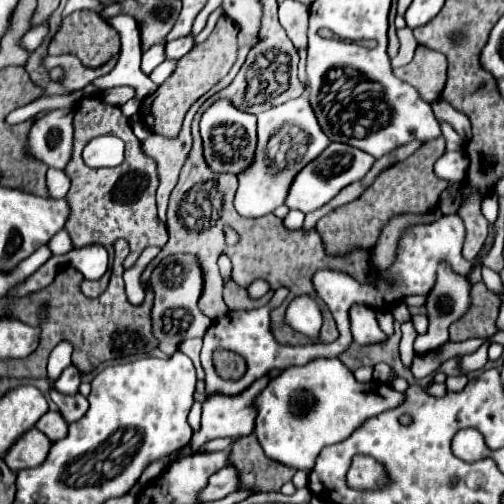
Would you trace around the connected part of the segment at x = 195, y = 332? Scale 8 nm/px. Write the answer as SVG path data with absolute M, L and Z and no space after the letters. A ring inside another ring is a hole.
M177 253L165 257L151 275L151 289L155 293L153 305L153 329L159 339L159 349L165 355L173 355L177 347L189 337L203 337L211 319L199 309L199 299L203 295L203 269L197 255Z

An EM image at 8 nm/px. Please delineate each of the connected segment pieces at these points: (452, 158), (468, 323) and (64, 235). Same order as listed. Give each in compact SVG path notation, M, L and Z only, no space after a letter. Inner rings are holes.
M465 150L446 151L445 155L435 163L435 173L437 177L453 183L461 183L467 175L467 167L469 167L469 159L465 155Z
M483 283L471 287L471 307L463 319L449 327L451 341L463 341L467 337L481 337L487 339L495 335L497 329L497 315L499 315L499 297L493 295Z
M61 229L51 241L49 241L49 247L53 251L53 255L65 255L73 249L73 241L69 237L69 233L65 229Z

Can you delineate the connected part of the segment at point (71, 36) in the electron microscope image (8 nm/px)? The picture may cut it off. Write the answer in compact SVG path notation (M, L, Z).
M83 9L83 11L75 11L75 13L71 13L69 17L63 19L63 25L59 27L57 35L51 39L49 55L67 55L67 53L71 53L71 55L79 57L81 63L87 65L87 67L101 67L119 49L121 49L119 33L109 23L101 21L95 11Z

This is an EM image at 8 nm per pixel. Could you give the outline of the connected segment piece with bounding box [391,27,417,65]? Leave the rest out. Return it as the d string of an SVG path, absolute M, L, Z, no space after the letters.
M409 27L399 29L397 35L399 35L399 41L401 41L401 49L399 49L399 55L397 55L397 57L403 57L403 59L391 59L391 63L393 63L393 65L395 65L395 61L397 61L399 65L401 65L401 63L409 63L409 59L405 59L405 57L413 57L413 53L415 53L415 47L417 47L415 35L413 35L413 31L411 31Z

